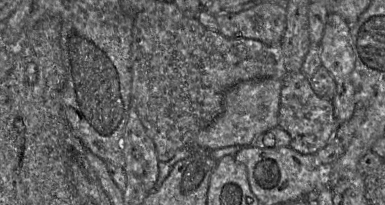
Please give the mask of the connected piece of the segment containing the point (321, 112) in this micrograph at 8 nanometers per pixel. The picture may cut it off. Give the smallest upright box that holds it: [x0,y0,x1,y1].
[278,71,340,154]

